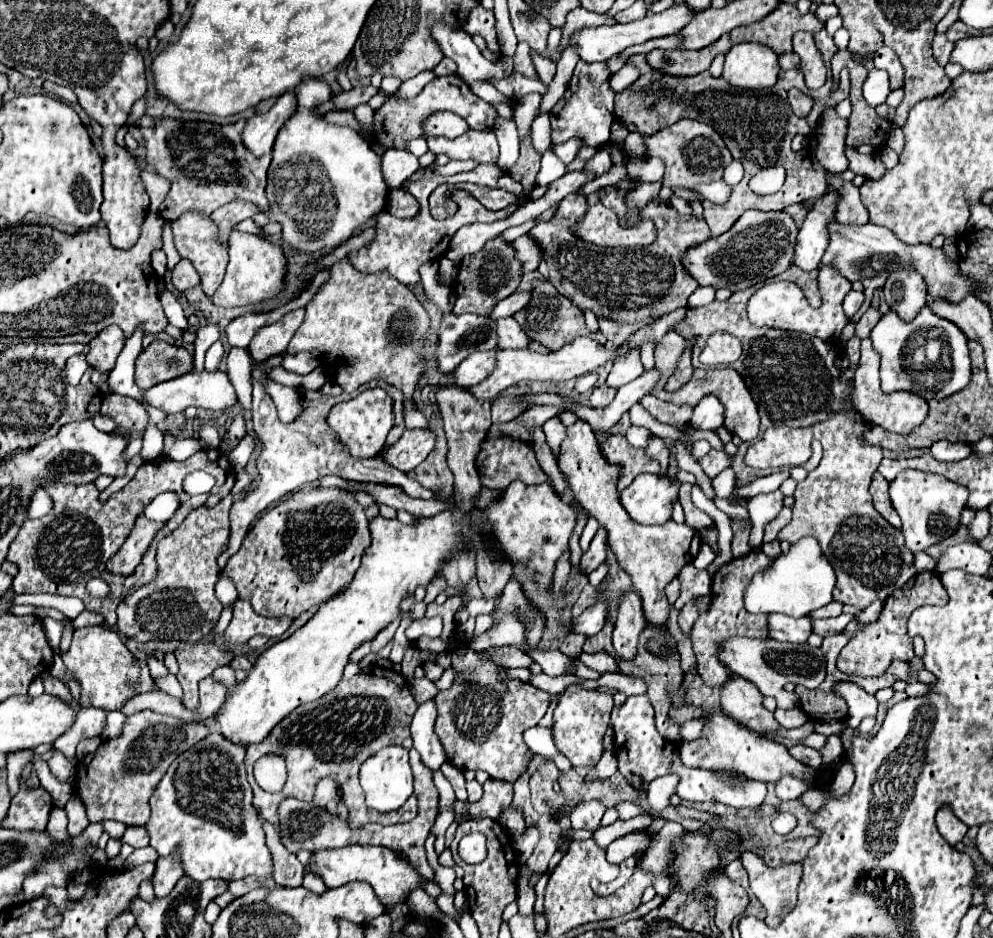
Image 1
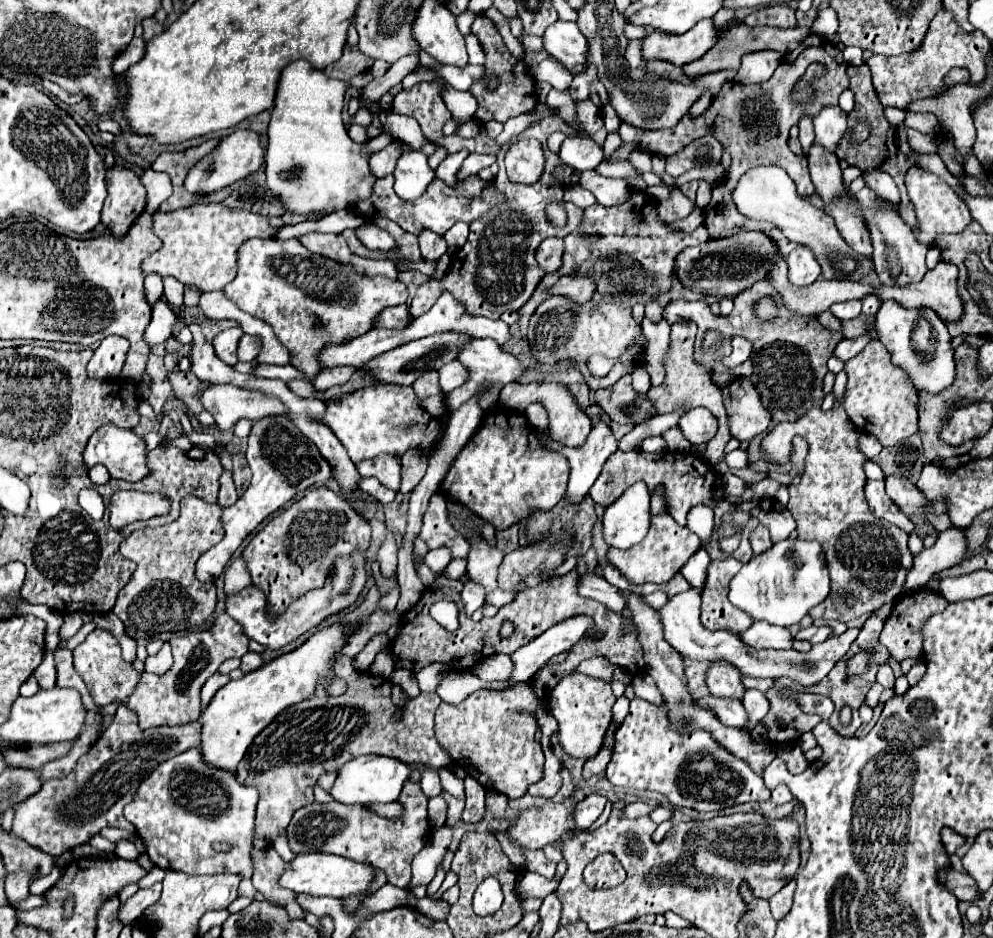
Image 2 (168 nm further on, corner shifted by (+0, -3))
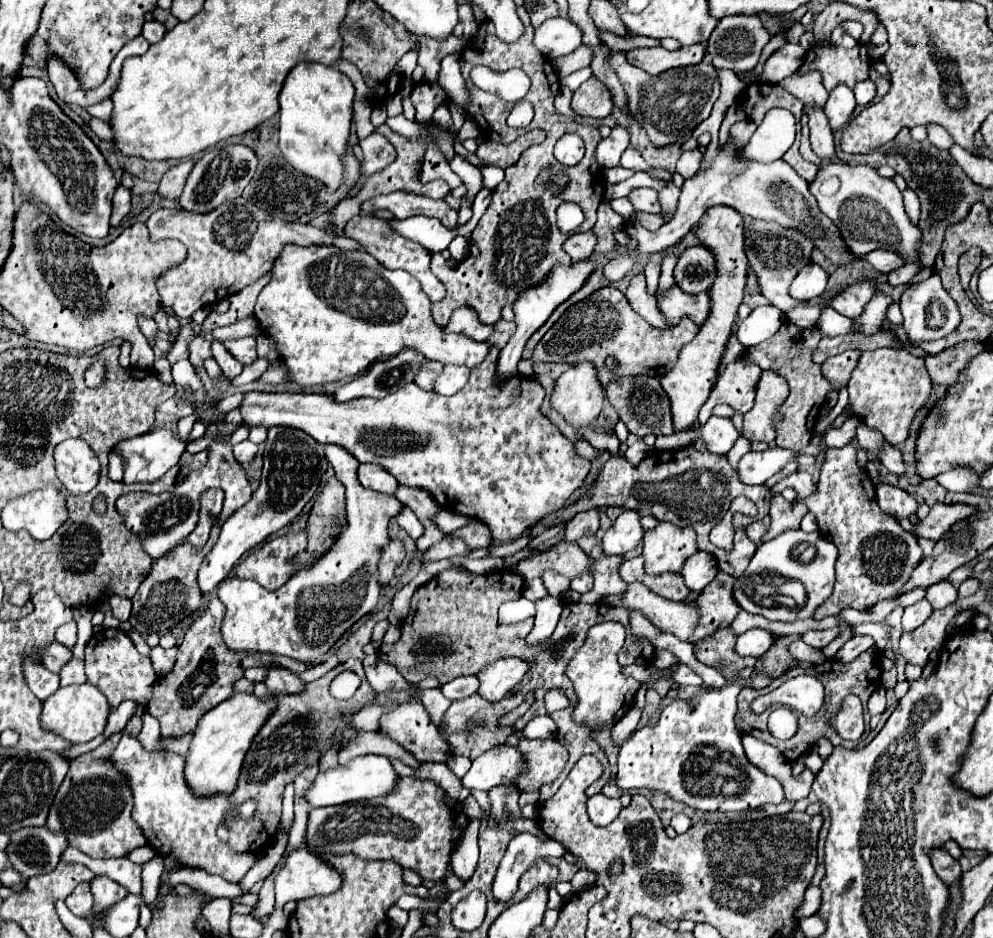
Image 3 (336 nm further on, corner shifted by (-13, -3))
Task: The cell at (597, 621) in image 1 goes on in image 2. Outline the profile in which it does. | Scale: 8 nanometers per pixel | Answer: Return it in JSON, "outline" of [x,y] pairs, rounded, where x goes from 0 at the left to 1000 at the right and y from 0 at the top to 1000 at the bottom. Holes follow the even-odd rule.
{"outline":[[[580,656],[574,660],[568,660],[566,664],[550,671],[544,679],[536,681],[528,690],[516,696],[518,703],[518,717],[516,726],[532,726],[556,698],[562,698],[566,694],[576,692],[582,683],[586,683],[590,677],[598,673],[600,664],[592,656]]]}

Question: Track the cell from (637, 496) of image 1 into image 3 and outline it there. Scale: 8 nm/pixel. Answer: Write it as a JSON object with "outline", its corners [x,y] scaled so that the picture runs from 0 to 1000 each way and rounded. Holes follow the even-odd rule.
{"outline":[[[629,545],[607,570],[605,585],[609,592],[629,592],[631,587],[637,587],[646,575],[648,564],[644,558],[644,547]]]}

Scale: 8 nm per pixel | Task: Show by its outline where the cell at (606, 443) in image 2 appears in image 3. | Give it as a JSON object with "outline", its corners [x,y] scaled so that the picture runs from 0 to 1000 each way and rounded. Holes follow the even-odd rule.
{"outline":[[[565,558],[560,560],[560,562],[549,565],[546,569],[537,574],[531,583],[534,585],[545,585],[562,579],[568,572],[569,560],[570,558]]]}

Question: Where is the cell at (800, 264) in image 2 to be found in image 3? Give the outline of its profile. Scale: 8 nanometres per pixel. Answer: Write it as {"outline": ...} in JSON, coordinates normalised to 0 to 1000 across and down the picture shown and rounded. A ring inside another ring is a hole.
{"outline":[[[815,280],[811,287],[807,287],[807,291],[803,291],[803,295],[799,297],[797,306],[795,306],[795,314],[803,321],[817,321],[823,319],[831,306],[833,306],[833,297],[835,293],[823,283],[823,280]]]}

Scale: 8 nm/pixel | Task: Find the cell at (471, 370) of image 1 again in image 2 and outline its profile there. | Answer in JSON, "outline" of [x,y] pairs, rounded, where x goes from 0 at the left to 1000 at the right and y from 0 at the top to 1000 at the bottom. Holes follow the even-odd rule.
{"outline":[[[461,383],[443,391],[441,400],[443,400],[443,413],[445,413],[447,419],[457,417],[459,413],[463,413],[471,406],[471,393]]]}

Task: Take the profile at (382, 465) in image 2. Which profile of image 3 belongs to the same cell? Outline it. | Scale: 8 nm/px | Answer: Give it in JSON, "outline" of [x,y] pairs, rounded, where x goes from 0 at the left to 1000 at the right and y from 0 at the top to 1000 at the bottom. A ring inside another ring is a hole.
{"outline":[[[362,496],[360,511],[368,521],[374,521],[380,526],[392,526],[394,528],[402,519],[400,513],[396,513],[396,509],[392,509],[392,504],[388,504],[382,496]]]}

